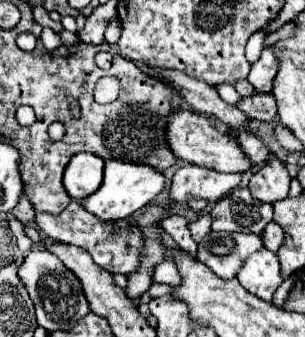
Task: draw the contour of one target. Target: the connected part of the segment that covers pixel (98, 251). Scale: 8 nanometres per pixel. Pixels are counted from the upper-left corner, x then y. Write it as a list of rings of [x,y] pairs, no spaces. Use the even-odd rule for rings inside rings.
[[[72,201],[60,215],[40,213],[40,215],[36,215],[34,223],[46,237],[86,249],[92,255],[92,259],[110,273],[130,275],[142,263],[140,253],[146,249],[146,245],[144,245],[144,237],[142,237],[140,229],[136,225],[132,225],[130,221],[110,221],[110,223],[102,221],[102,219],[94,217],[92,213],[86,213],[86,207],[80,201]]]

